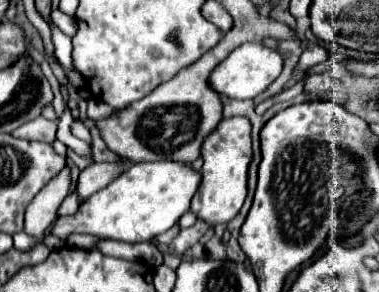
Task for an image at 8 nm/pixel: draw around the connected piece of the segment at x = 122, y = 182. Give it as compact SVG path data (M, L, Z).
M138 162L126 168L106 188L80 202L74 216L58 218L52 234L66 240L72 232L94 234L110 240L148 242L158 234L170 230L182 214L188 212L192 194L198 192L202 176L190 164L180 162Z

